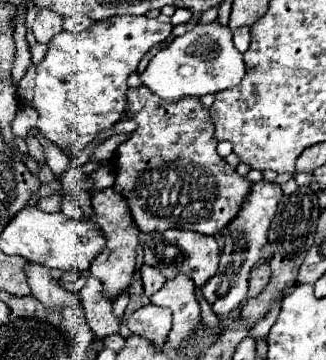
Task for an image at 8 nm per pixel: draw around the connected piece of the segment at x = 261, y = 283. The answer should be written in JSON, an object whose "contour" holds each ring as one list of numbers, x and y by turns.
{"contour":[[267,263,257,265,257,267,251,271,251,275,249,275,249,297,255,297,257,293,261,293,263,287,267,285,269,277,271,277,269,265,267,265]]}

